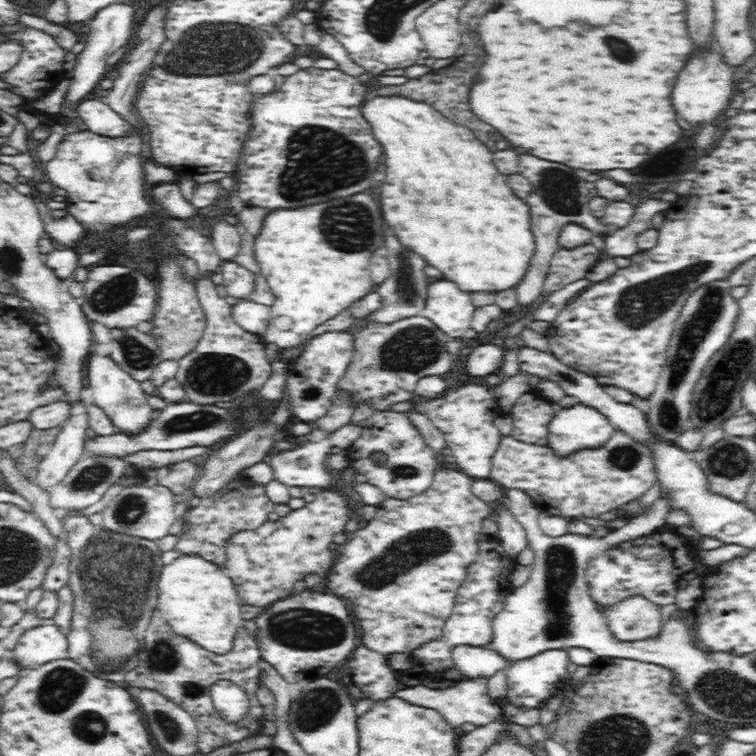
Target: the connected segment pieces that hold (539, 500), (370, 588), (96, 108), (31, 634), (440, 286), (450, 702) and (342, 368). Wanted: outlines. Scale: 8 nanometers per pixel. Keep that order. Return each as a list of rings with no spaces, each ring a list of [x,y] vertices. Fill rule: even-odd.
[[[619,430],[615,431],[615,433],[610,437],[610,440],[606,442],[606,446],[604,448],[600,448],[600,450],[582,450],[582,452],[578,452],[578,454],[572,454],[571,457],[566,458],[558,458],[553,454],[553,452],[546,448],[544,445],[536,445],[536,444],[528,444],[527,442],[520,442],[516,440],[512,436],[503,435],[502,440],[500,440],[499,449],[496,450],[496,454],[493,457],[493,463],[489,472],[489,478],[492,481],[496,481],[500,483],[505,488],[508,487],[520,487],[520,490],[528,493],[531,496],[531,499],[535,502],[536,506],[541,510],[542,513],[547,516],[558,516],[568,520],[576,520],[582,518],[597,518],[598,516],[602,516],[602,514],[606,514],[606,512],[610,512],[610,510],[620,509],[622,506],[626,506],[628,502],[633,502],[639,499],[643,494],[646,494],[650,488],[654,487],[656,483],[655,473],[653,472],[653,464],[651,461],[651,454],[649,454],[649,450],[644,448],[641,444],[637,444],[631,438],[628,438],[626,434],[621,433]]]
[[[438,470],[432,486],[416,498],[384,498],[376,508],[374,520],[353,531],[350,541],[342,546],[336,566],[328,572],[328,588],[352,604],[351,612],[362,626],[362,642],[380,654],[410,654],[421,644],[438,639],[444,621],[452,612],[457,588],[467,578],[470,562],[477,560],[484,520],[493,519],[495,508],[472,492],[474,478],[456,470]]]
[[[100,99],[82,100],[75,106],[75,114],[86,126],[92,138],[125,135],[131,128]]]
[[[46,621],[41,625],[29,628],[18,640],[13,650],[13,658],[23,668],[46,664],[67,655],[65,631]]]
[[[432,280],[422,316],[435,324],[446,337],[462,338],[471,328],[474,310],[471,294],[458,290],[448,280]]]
[[[480,678],[480,680],[460,680],[459,683],[451,687],[432,688],[418,684],[418,686],[404,686],[394,692],[396,698],[401,698],[416,704],[437,710],[440,715],[452,726],[455,732],[461,734],[464,724],[474,724],[477,727],[490,724],[494,720],[500,720],[503,715],[502,707],[491,704],[486,692],[486,684],[489,678]]]
[[[347,331],[326,332],[312,338],[304,346],[302,356],[291,365],[294,374],[286,385],[290,393],[289,403],[294,419],[314,422],[326,414],[330,397],[337,391],[340,380],[352,362],[353,340],[354,335]]]

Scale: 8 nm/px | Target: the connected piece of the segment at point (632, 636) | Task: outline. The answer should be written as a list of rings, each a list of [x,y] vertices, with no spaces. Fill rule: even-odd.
[[[633,594],[615,603],[599,606],[608,630],[620,642],[638,642],[656,638],[662,632],[662,605],[643,594]]]

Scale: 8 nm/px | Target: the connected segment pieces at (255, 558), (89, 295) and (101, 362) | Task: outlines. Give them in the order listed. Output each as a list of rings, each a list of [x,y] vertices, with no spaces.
[[[319,490],[304,508],[292,510],[276,522],[267,521],[256,530],[236,532],[225,542],[225,570],[233,582],[240,604],[266,607],[292,594],[296,580],[308,572],[324,574],[332,564],[330,544],[334,534],[344,532],[350,512],[334,490]]]
[[[92,266],[84,283],[84,304],[81,311],[87,319],[112,327],[136,327],[150,324],[158,295],[154,282],[126,266]]]
[[[91,354],[87,365],[88,382],[90,383],[88,399],[104,414],[107,414],[108,420],[118,434],[126,434],[130,438],[144,434],[148,430],[148,426],[151,425],[152,418],[157,416],[157,412],[148,405],[148,396],[143,391],[140,381],[132,379],[117,364],[113,364],[108,356]]]

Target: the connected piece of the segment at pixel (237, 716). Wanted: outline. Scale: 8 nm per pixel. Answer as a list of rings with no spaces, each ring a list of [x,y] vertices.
[[[220,680],[209,688],[209,693],[216,710],[229,722],[241,722],[242,718],[248,714],[248,695],[236,683]]]

